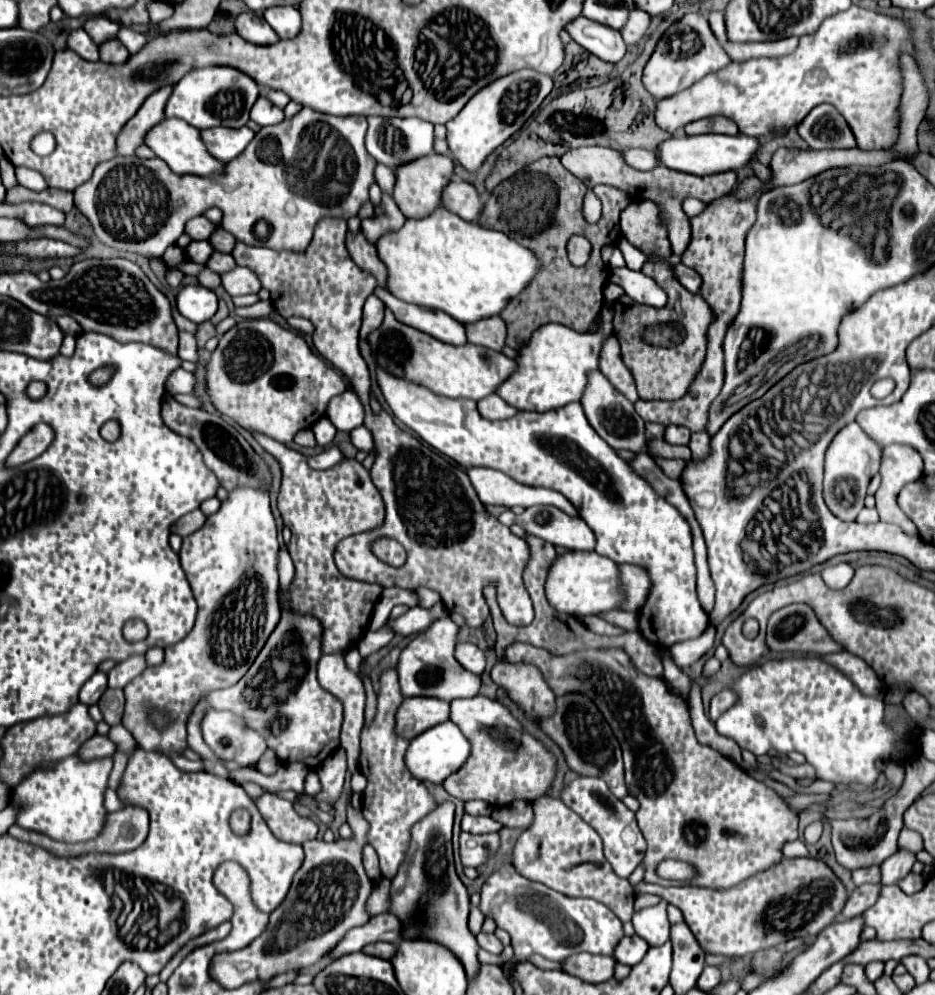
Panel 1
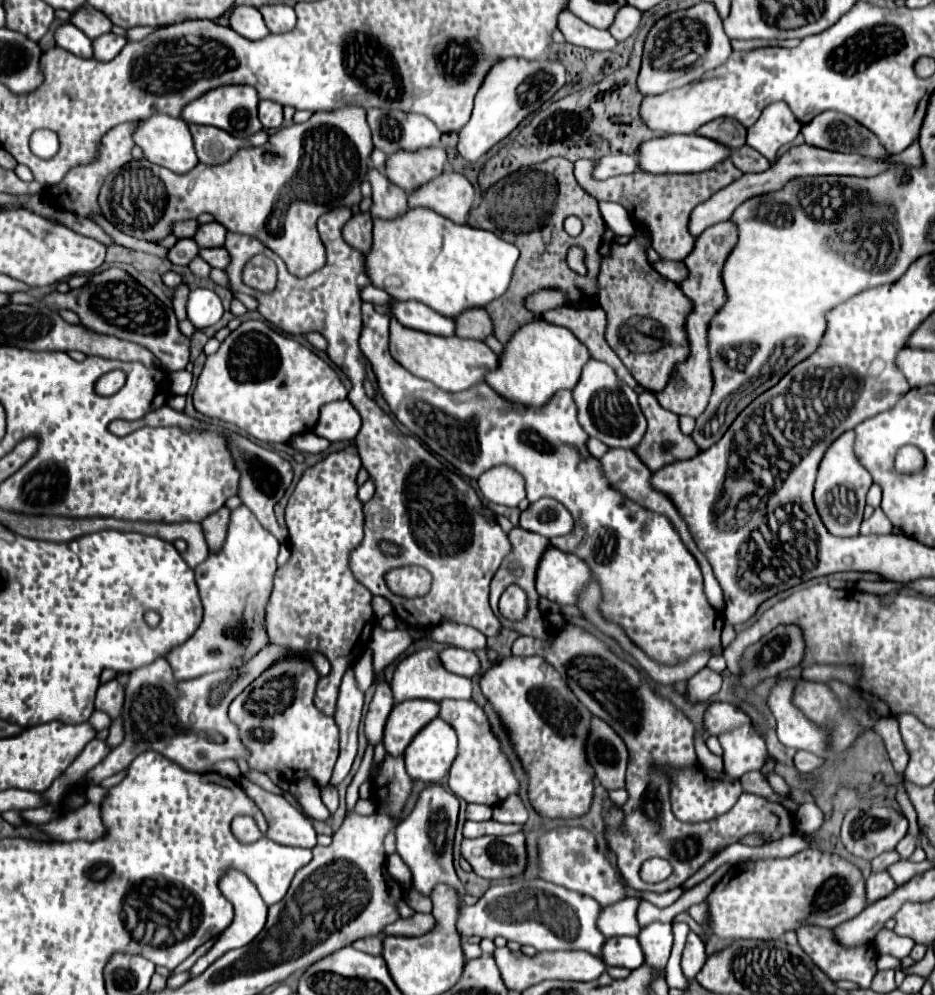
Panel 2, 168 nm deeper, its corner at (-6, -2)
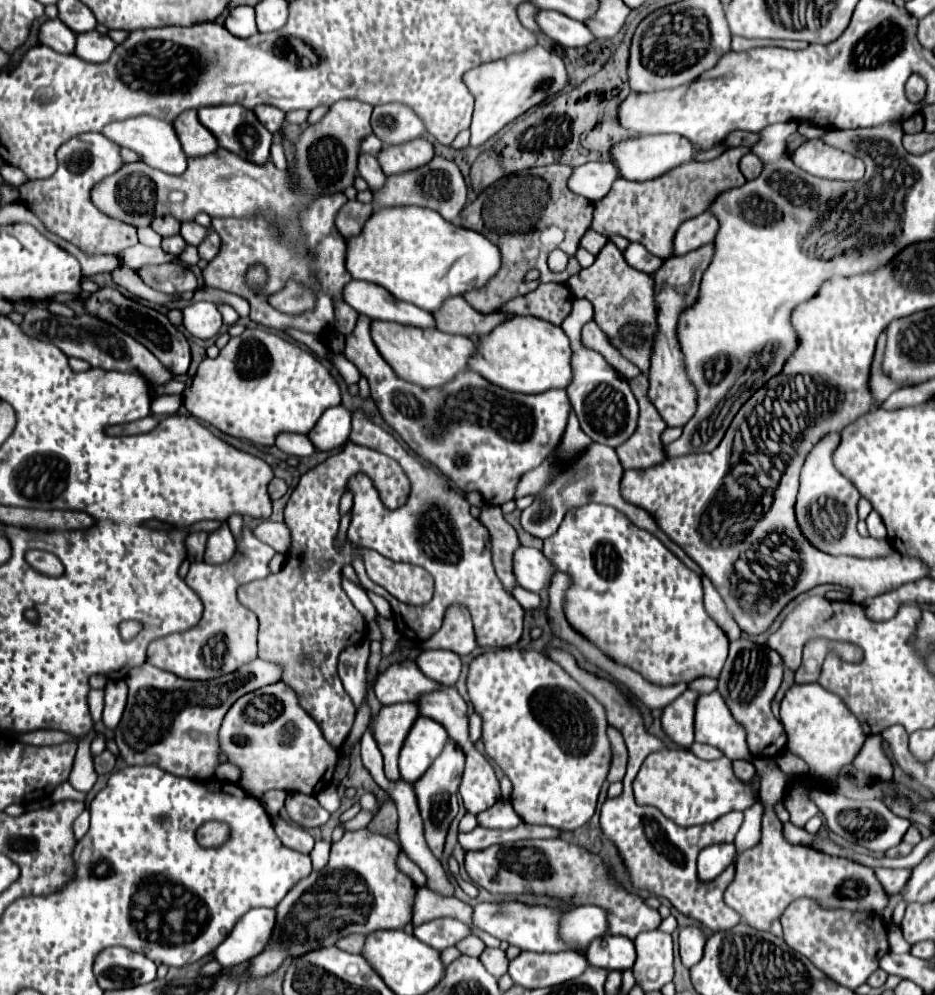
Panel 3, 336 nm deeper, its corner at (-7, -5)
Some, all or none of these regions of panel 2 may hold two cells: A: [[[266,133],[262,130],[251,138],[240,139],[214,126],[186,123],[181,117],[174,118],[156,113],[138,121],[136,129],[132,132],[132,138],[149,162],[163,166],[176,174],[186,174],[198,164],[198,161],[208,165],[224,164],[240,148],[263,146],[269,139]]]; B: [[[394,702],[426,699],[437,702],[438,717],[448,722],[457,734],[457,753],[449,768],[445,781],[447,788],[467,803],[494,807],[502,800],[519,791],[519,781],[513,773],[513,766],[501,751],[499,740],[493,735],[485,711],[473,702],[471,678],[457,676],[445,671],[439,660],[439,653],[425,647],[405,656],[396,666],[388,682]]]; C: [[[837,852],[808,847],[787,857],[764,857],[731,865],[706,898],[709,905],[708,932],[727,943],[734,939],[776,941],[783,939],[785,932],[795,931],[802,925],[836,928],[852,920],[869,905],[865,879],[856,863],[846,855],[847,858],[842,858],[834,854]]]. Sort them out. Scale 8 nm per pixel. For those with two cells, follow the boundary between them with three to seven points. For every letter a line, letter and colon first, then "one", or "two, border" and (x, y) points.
A: two, border (187, 123), (187, 128), (192, 138), (193, 150), (199, 160)
B: two, border (471, 699), (444, 698), (437, 703)
C: one

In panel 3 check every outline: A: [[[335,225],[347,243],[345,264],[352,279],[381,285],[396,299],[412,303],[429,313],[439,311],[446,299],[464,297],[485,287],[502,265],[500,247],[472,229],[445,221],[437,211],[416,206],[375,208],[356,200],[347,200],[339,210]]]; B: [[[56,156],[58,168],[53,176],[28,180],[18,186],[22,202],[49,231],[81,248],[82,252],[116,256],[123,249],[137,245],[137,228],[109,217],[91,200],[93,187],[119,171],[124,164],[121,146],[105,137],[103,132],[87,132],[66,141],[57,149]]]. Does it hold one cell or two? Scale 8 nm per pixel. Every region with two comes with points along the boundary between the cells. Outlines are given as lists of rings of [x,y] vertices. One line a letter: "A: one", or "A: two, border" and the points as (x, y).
A: two, border (375, 208), (360, 232), (346, 240)
B: one

